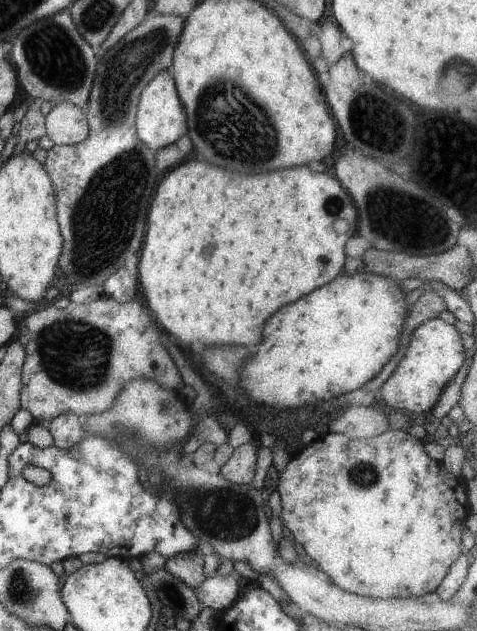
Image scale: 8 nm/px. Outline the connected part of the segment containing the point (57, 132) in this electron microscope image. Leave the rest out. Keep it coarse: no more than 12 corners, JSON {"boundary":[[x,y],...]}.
{"boundary":[[58,103],[43,117],[54,145],[88,135],[84,108]]}

